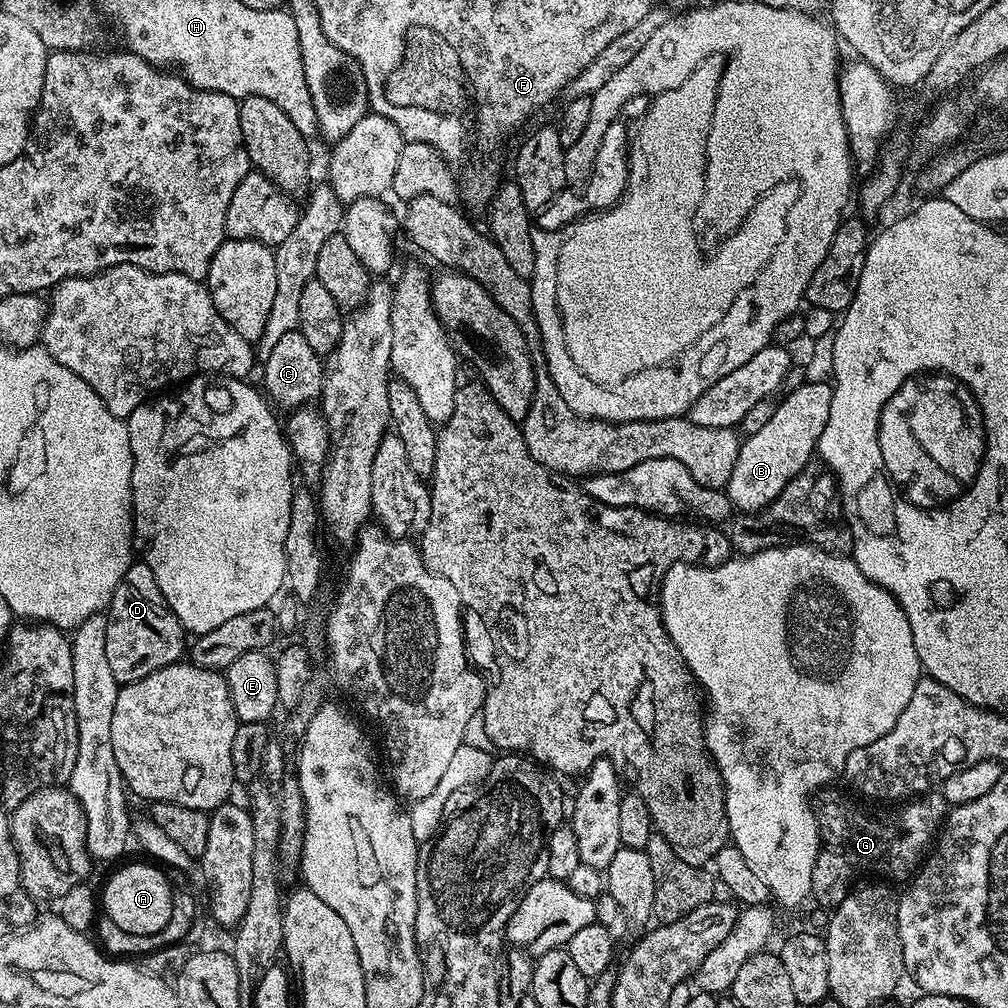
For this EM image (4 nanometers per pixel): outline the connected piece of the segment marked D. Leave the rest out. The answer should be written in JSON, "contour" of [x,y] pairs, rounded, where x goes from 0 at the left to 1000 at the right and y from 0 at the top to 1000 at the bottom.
{"contour":[[[133,558],[125,565],[121,577],[111,590],[105,604],[107,616],[105,617],[105,654],[109,657],[109,666],[113,668],[115,678],[122,681],[132,679],[165,661],[176,658],[179,651],[185,647],[185,628],[173,605],[165,597],[161,585],[157,585],[157,577],[153,577],[153,565],[149,565],[146,558]]]}

